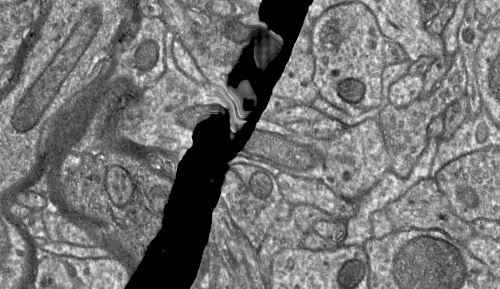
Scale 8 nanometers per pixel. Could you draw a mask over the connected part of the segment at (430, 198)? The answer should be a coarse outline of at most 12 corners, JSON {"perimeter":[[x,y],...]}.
{"perimeter":[[435,178],[383,210],[394,230],[438,229],[462,244],[471,223],[452,211]]}

